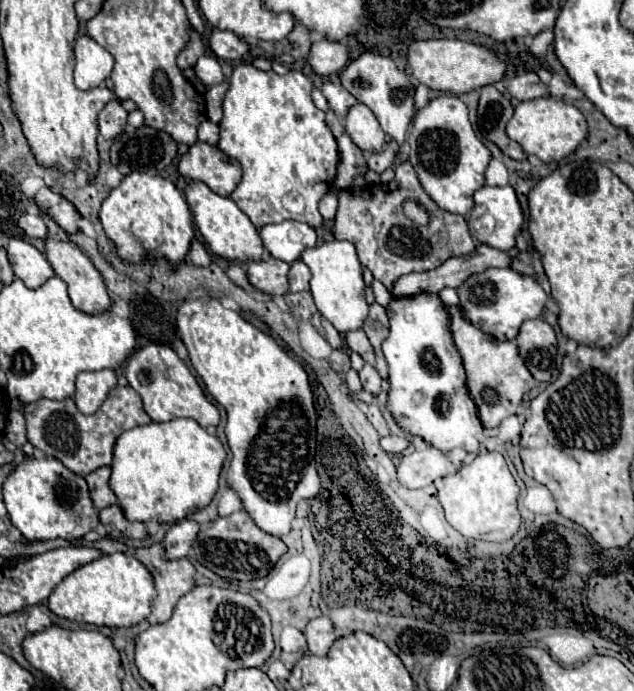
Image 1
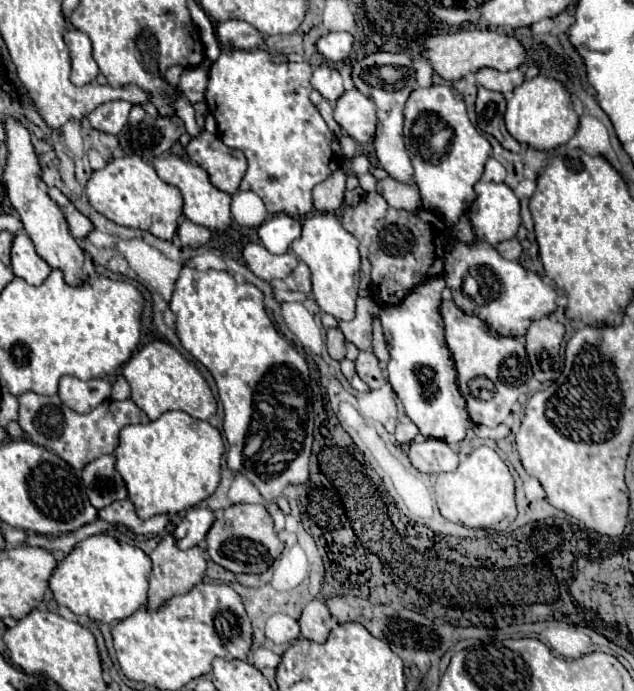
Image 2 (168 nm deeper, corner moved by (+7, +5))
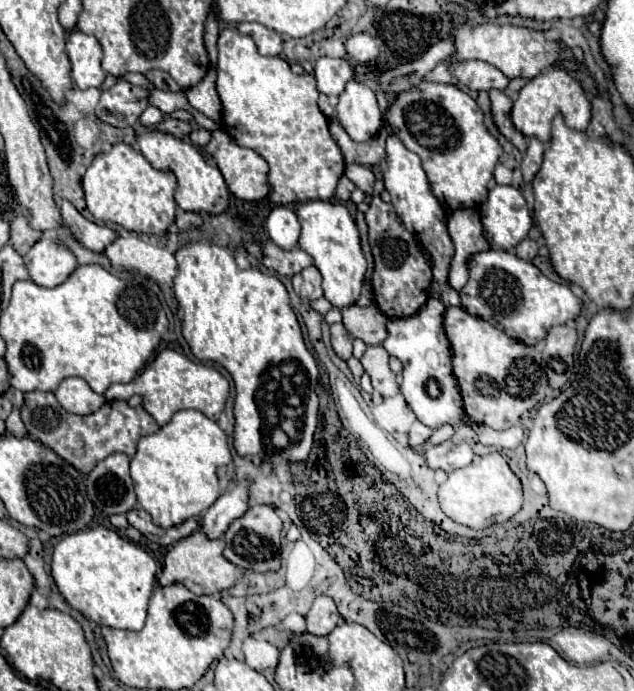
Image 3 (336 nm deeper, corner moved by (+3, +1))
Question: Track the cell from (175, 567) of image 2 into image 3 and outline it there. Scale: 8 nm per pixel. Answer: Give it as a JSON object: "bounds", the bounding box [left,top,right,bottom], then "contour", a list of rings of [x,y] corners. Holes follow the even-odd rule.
{"bounds":[160,531,246,595],"contour":[[[202,531],[192,533],[190,537],[174,543],[164,557],[164,569],[160,577],[160,585],[174,585],[182,583],[186,589],[190,589],[196,595],[216,595],[222,593],[224,589],[234,587],[242,575],[246,573],[238,565],[232,565],[224,557],[224,541],[222,539],[208,539]]]}

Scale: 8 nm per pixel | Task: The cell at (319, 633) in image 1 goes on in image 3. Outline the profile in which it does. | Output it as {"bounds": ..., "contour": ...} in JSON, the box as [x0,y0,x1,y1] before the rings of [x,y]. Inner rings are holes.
{"bounds":[306,595,340,635],"contour":[[[320,595],[314,599],[306,621],[308,621],[308,631],[314,635],[328,635],[336,625],[338,625],[340,613],[336,609],[336,603],[328,595]]]}

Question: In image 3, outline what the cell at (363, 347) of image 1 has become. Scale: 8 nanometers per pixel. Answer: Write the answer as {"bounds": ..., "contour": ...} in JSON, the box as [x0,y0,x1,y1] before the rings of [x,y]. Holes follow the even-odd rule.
{"bounds":[342,305,388,345],"contour":[[[350,305],[348,309],[342,309],[342,317],[344,327],[350,331],[350,335],[362,339],[366,345],[380,345],[384,341],[388,317],[384,317],[384,313],[376,305]]]}

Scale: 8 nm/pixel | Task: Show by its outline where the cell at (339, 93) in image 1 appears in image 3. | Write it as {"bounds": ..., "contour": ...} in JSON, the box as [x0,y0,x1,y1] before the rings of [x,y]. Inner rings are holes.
{"bounds":[314,57,354,95],"contour":[[[320,57],[314,63],[314,73],[318,81],[318,91],[326,95],[340,95],[346,83],[354,77],[354,71],[346,59]]]}

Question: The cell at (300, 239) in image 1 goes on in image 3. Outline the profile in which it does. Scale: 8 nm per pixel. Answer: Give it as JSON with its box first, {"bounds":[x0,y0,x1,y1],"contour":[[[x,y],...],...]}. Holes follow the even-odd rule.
{"bounds":[266,205,300,249],"contour":[[[276,205],[266,217],[266,231],[278,247],[292,249],[300,237],[300,223],[296,219],[296,211],[286,205]]]}

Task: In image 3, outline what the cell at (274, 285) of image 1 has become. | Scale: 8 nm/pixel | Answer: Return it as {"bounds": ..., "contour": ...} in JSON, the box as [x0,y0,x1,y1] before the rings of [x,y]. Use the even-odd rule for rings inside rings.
{"bounds":[262,241,312,275],"contour":[[[272,241],[264,245],[264,255],[266,255],[266,259],[262,263],[268,269],[278,271],[280,275],[296,275],[304,267],[312,265],[312,257],[306,251],[302,251],[300,247],[286,251],[286,249],[280,249],[278,245],[274,245]]]}

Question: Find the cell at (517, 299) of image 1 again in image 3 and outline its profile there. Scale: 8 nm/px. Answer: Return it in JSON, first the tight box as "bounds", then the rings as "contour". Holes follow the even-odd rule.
{"bounds":[460,251,582,345],"contour":[[[482,251],[468,261],[470,279],[460,291],[462,307],[508,333],[512,339],[538,345],[548,329],[574,321],[582,313],[582,301],[564,283],[550,281],[532,261],[524,261],[510,251]]]}

